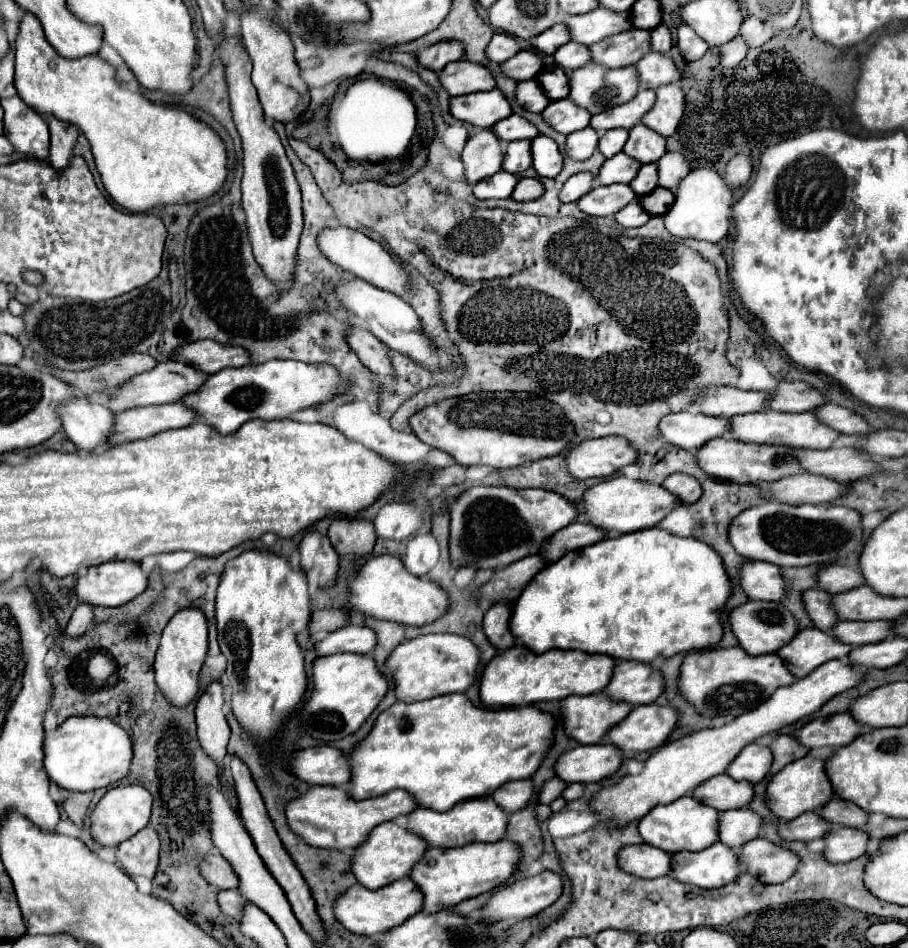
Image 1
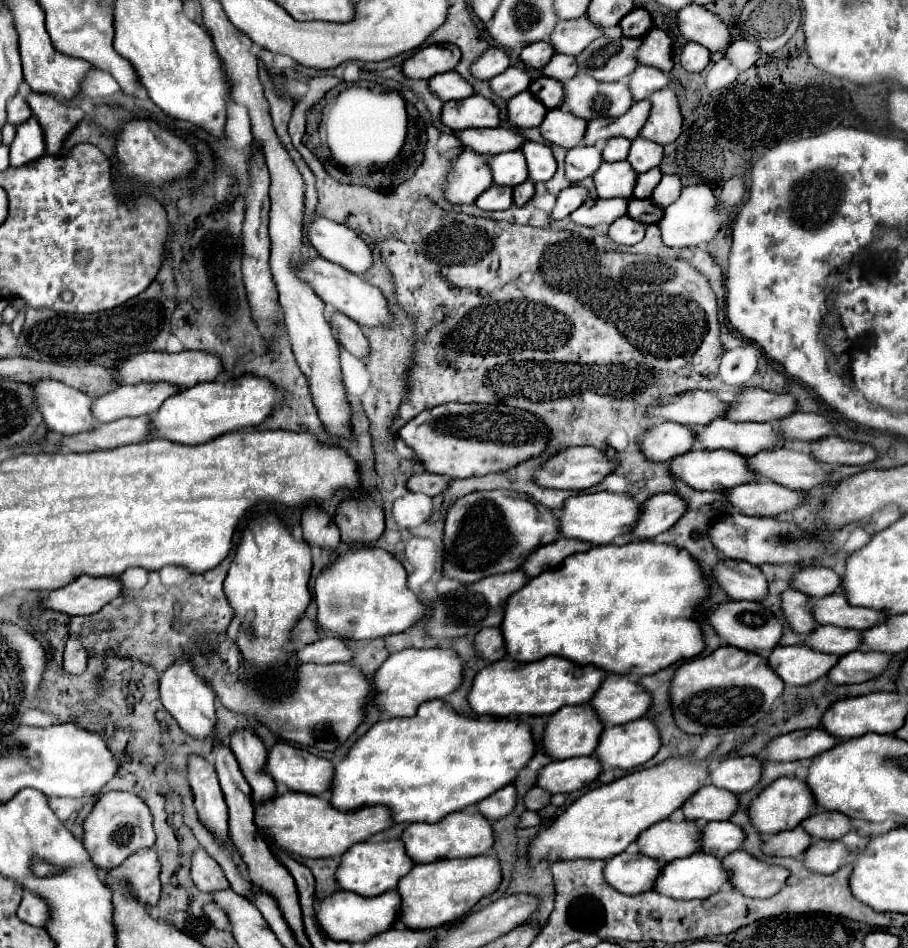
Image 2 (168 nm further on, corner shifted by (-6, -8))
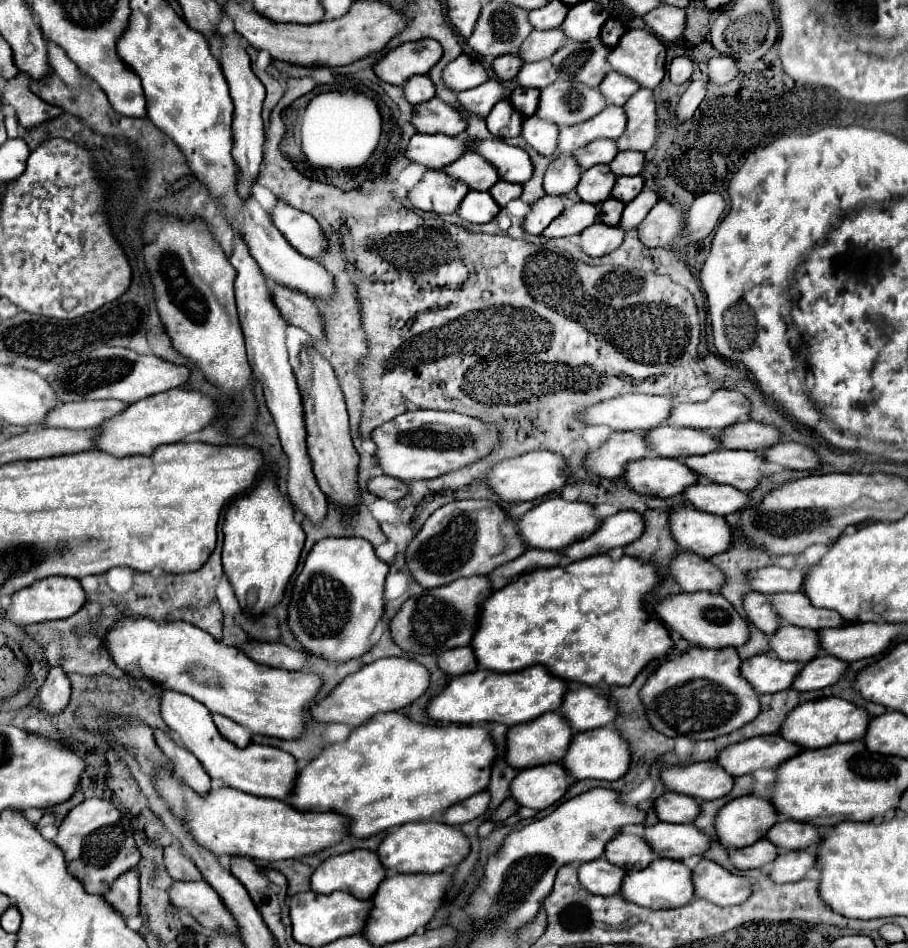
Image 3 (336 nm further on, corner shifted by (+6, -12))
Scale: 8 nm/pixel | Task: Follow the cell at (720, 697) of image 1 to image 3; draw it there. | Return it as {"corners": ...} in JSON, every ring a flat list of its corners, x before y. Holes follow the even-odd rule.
{"corners":[[691,648,675,660,667,660,641,688,645,714,653,728,669,738,689,736,711,740,743,728,761,712,759,694,741,676,741,658,735,648]]}

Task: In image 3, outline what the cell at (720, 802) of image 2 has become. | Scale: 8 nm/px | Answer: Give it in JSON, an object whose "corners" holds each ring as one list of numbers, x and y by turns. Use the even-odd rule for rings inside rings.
{"corners":[[665,792,655,800,655,810,661,822,693,822,701,814,701,804,691,796,681,796,677,792]]}

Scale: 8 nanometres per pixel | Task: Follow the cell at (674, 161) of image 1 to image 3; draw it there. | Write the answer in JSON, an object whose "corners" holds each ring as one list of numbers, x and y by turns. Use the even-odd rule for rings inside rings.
{"corners":[[643,188,641,194,639,194,633,202,629,202,629,204,625,206,623,218,621,218,621,224,619,224,619,226,621,226,623,230,637,228,637,226,645,220,645,216,651,212,651,208,653,208,657,202,659,202,657,192,653,192,653,190,649,190,649,188]]}

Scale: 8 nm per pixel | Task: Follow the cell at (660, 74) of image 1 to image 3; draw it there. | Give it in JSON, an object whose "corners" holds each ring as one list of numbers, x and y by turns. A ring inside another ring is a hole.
{"corners":[[609,72,605,80,599,84,601,94,615,106,623,106,625,100,629,100,629,96,637,92,637,88,641,86,635,80,629,80,627,76,621,76,619,72]]}

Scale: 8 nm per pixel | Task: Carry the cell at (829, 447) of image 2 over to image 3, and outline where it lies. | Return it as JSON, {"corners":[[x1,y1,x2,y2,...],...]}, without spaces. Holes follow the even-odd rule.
{"corners":[[779,442,763,450,763,456,767,462,775,462,791,470,815,470,821,464,821,458,817,452,797,442]]}

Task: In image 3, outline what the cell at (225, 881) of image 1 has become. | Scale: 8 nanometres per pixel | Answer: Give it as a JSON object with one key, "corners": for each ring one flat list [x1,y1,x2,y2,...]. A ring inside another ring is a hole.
{"corners":[[165,848,165,866,173,880,201,880,201,872,193,868,193,862,175,848]]}

